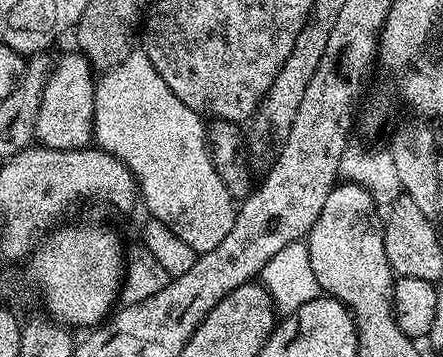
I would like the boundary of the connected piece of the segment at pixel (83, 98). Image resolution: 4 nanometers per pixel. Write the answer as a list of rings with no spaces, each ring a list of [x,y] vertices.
[[[73,52],[55,62],[41,97],[35,138],[46,148],[71,151],[89,146],[93,140],[96,79],[87,58],[81,52]]]

